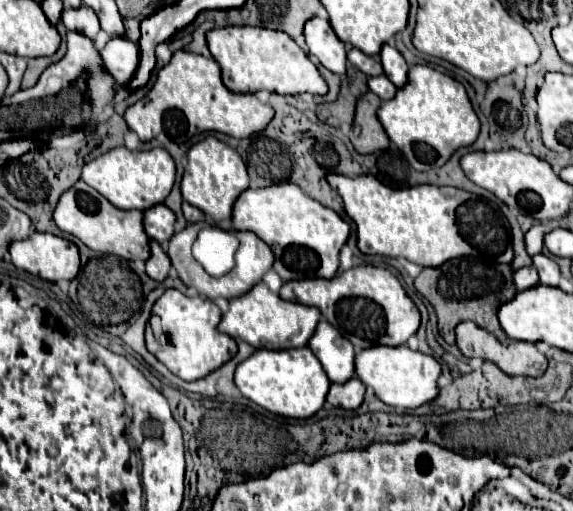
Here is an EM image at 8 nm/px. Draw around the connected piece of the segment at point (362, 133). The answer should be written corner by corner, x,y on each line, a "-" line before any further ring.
367,91
357,101
355,119
353,119
353,125
349,131
349,139
357,153
367,155
367,153
375,153
375,151
385,151
389,147
387,133
383,131
377,115
375,115
379,105
381,105
381,99
371,91

